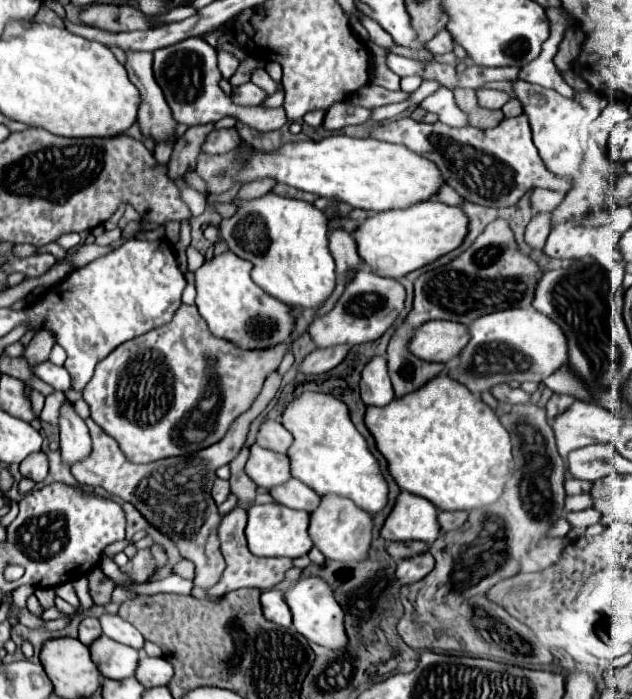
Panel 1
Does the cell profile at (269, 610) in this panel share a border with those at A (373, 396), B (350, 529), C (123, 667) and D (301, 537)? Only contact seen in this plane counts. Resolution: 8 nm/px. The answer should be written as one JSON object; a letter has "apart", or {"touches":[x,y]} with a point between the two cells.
{"A":"apart","B":"apart","C":"apart","D":"apart"}

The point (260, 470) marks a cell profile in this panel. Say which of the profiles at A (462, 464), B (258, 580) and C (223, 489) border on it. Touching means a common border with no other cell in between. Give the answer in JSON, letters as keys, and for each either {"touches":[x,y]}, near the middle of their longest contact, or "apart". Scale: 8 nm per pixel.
{"A":"apart","B":"apart","C":"apart"}

